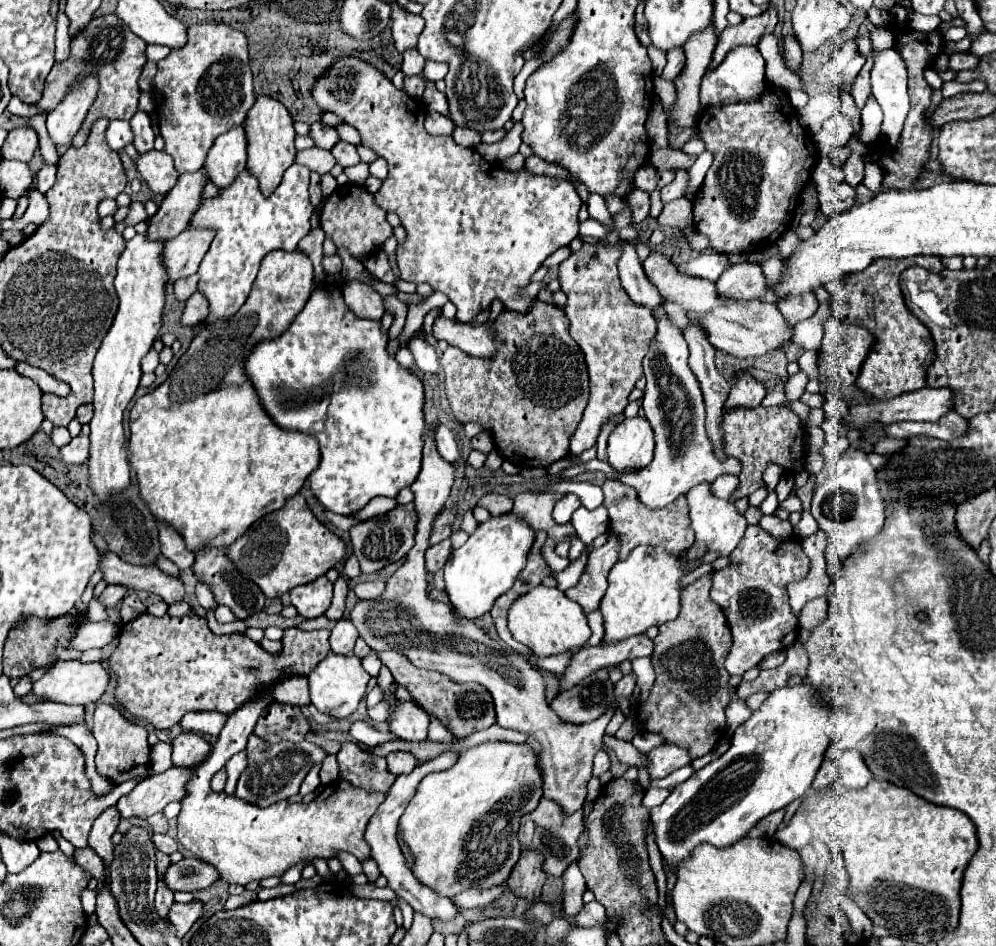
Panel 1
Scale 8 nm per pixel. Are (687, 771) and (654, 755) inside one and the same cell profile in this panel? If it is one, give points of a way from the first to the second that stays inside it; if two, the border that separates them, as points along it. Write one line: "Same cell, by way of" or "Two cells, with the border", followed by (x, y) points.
Two cells, with the border (651, 779), (666, 778), (666, 776), (672, 774), (674, 770), (678, 770), (678, 768), (683, 768), (684, 766), (691, 764)

